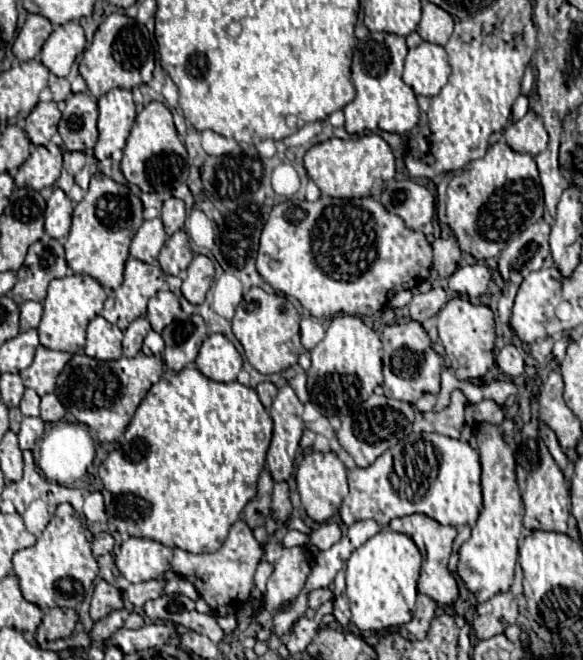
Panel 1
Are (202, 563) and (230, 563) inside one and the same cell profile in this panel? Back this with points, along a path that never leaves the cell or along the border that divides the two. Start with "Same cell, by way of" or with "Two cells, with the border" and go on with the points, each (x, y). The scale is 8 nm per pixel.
Same cell, by way of (217, 568)

